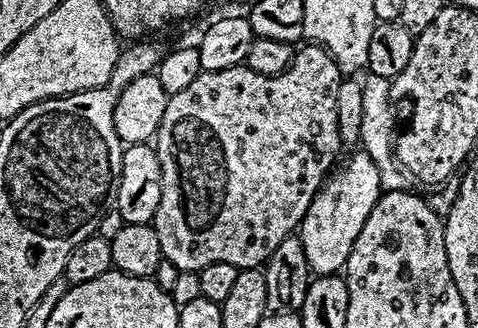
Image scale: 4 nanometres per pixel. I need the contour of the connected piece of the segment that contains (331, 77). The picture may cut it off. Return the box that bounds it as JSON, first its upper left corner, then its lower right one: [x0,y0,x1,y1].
[152,45,343,272]

